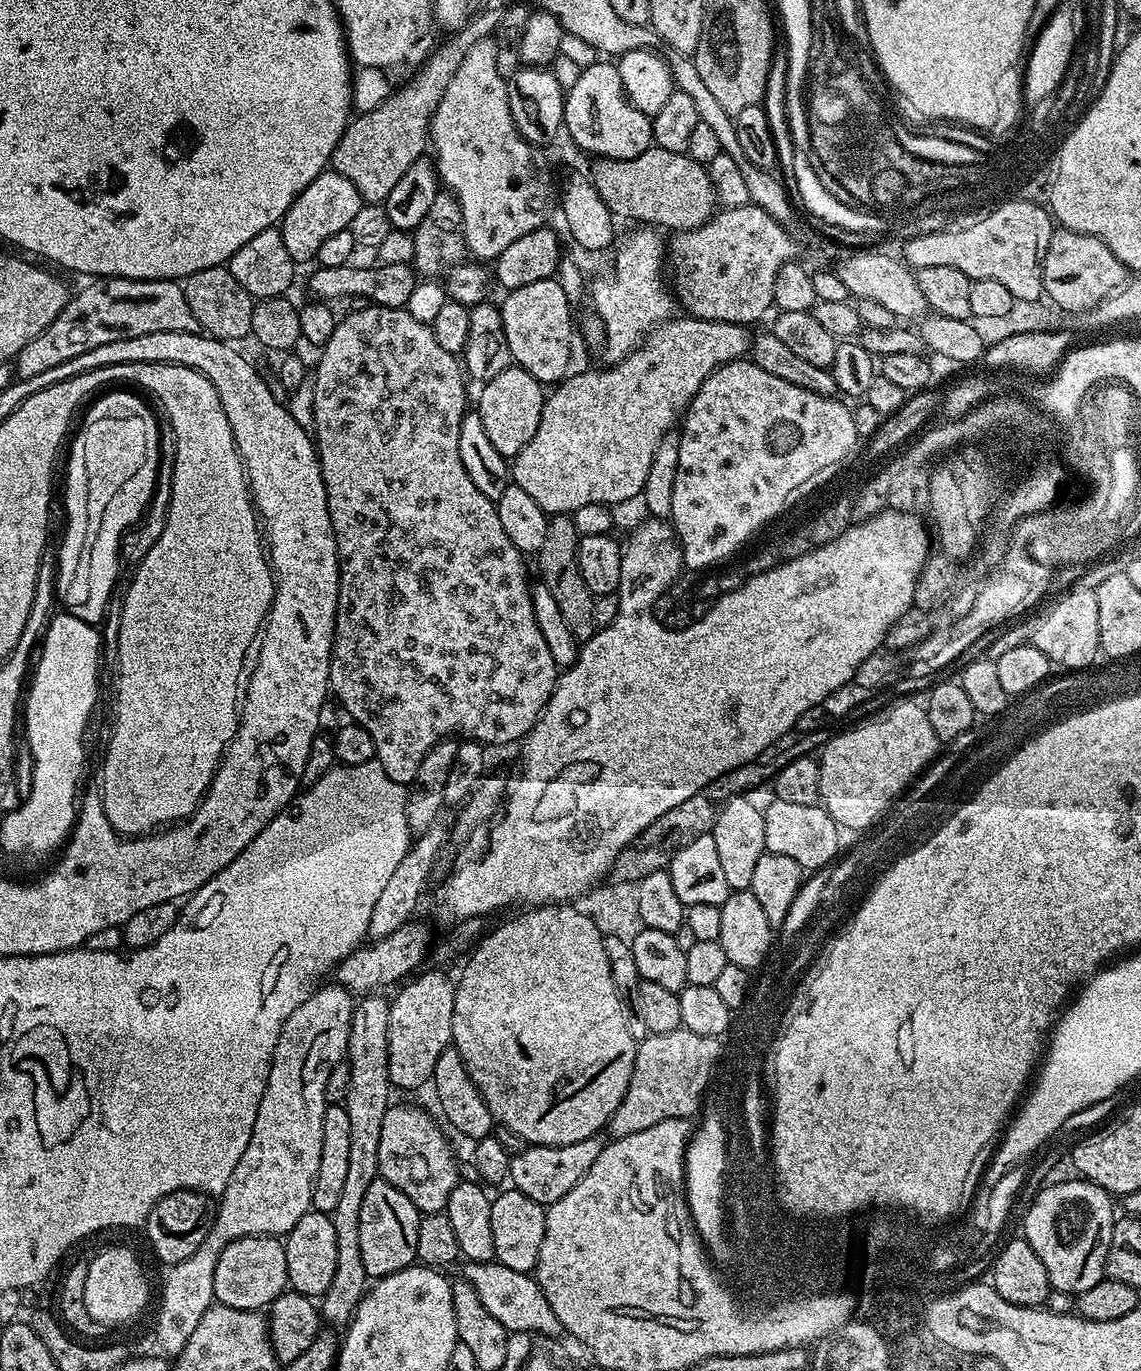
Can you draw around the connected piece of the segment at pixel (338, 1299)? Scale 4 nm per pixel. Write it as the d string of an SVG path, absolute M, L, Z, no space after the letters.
M376 994L361 995L352 1010L352 1025L346 1053L346 1063L349 1064L351 1072L350 1090L343 1102L346 1114L350 1114L349 1169L341 1198L331 1213L337 1239L338 1259L333 1281L320 1298L321 1319L327 1325L330 1323L342 1326L351 1321L353 1313L363 1300L364 1293L367 1292L370 1278L362 1263L358 1225L361 1221L362 1201L366 1196L367 1187L379 1177L378 1145L382 1118L386 1118L386 1110L393 1099L391 1096L394 1095L388 1069L389 1001L379 1000L380 998Z

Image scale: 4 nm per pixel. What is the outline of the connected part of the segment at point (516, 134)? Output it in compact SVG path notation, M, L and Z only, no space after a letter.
M495 39L474 42L470 54L462 58L462 66L458 66L454 78L450 78L450 86L446 86L446 94L442 94L436 113L432 115L430 129L430 152L434 157L439 183L461 207L467 251L480 262L495 261L496 256L510 246L510 242L522 238L522 234L530 234L530 230L545 227L549 223L548 215L552 207L555 209L558 204L558 180L552 177L553 165L537 145L523 140L518 126L514 126L508 81L501 76L496 65L497 51Z

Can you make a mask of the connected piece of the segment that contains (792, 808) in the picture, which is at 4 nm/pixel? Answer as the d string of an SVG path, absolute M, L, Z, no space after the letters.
M773 799L771 803L769 808L763 809L767 851L782 854L785 858L794 858L794 862L798 862L798 866L805 870L827 869L837 859L836 851L840 848L842 835L834 818L830 818L830 814L820 804L802 806L778 799Z

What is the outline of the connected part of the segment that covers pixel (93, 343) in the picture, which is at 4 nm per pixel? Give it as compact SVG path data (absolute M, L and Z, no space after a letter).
M121 276L96 278L69 299L58 318L38 338L22 346L14 358L14 376L17 381L27 382L54 366L62 366L62 362L70 362L70 358L106 346L106 342L163 332L200 332L198 318L190 311L184 289L177 281L131 280Z

